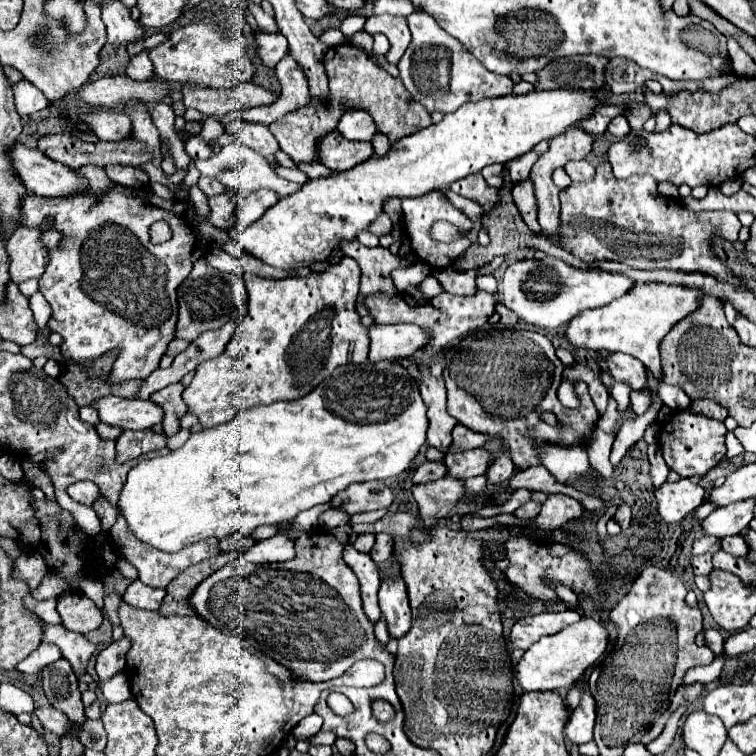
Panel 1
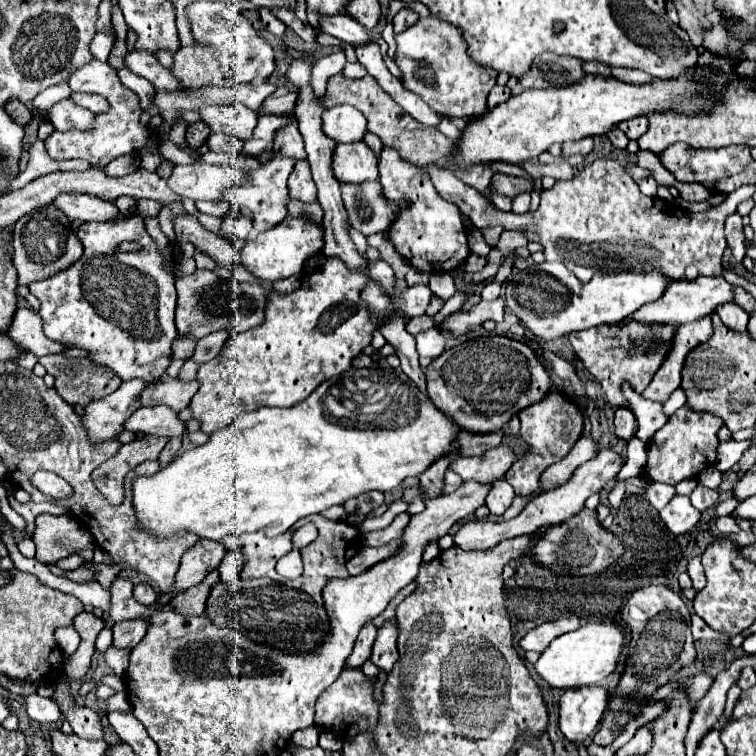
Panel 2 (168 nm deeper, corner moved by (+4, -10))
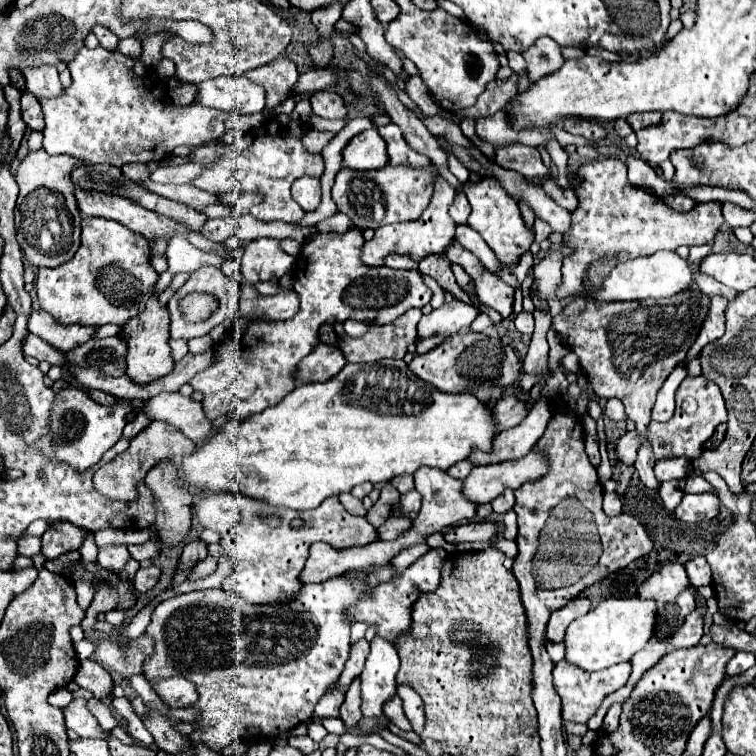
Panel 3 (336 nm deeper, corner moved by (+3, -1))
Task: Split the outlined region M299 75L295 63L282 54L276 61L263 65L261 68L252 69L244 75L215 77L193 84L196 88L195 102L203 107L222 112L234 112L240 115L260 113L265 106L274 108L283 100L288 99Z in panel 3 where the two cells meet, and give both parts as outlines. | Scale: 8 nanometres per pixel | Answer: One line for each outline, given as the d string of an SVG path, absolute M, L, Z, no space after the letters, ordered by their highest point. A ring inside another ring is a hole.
M284 54L276 61L244 74L252 83L262 86L265 90L266 106L270 108L288 99L299 75L295 63L286 59Z
M244 75L221 76L193 84L195 102L222 112L250 115L266 106L265 90Z

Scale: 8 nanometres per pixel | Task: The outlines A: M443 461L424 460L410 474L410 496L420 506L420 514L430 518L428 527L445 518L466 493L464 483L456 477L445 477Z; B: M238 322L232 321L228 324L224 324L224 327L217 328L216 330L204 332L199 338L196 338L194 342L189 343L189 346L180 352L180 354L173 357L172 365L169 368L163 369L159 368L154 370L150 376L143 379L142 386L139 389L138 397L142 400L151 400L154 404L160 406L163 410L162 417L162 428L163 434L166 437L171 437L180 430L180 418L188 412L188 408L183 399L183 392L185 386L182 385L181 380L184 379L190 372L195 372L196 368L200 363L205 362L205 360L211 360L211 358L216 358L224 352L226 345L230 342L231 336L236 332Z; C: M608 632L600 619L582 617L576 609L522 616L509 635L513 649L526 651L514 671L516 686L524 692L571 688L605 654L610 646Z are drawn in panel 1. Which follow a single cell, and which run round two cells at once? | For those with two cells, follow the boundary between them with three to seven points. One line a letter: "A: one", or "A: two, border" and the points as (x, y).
A: two, border (444, 477), (426, 482), (410, 483)
B: two, border (180, 383), (171, 383), (161, 387), (149, 398)
C: two, border (583, 617), (567, 624), (556, 633), (540, 637), (525, 650)

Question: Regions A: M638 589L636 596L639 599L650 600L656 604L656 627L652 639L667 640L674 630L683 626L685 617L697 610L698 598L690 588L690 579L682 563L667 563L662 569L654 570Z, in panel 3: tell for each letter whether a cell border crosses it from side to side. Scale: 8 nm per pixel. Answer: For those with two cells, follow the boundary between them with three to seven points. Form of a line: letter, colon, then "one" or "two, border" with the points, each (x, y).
A: one

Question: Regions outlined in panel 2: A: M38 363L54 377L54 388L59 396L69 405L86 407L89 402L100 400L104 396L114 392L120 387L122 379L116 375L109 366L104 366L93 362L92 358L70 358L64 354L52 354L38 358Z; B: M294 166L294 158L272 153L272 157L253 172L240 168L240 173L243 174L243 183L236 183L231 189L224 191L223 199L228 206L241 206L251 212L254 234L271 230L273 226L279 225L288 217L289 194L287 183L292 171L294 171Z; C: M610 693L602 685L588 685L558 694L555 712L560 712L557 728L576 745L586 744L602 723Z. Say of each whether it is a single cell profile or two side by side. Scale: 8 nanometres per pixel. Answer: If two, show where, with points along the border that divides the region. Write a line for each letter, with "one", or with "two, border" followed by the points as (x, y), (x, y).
A: one
B: one
C: one

